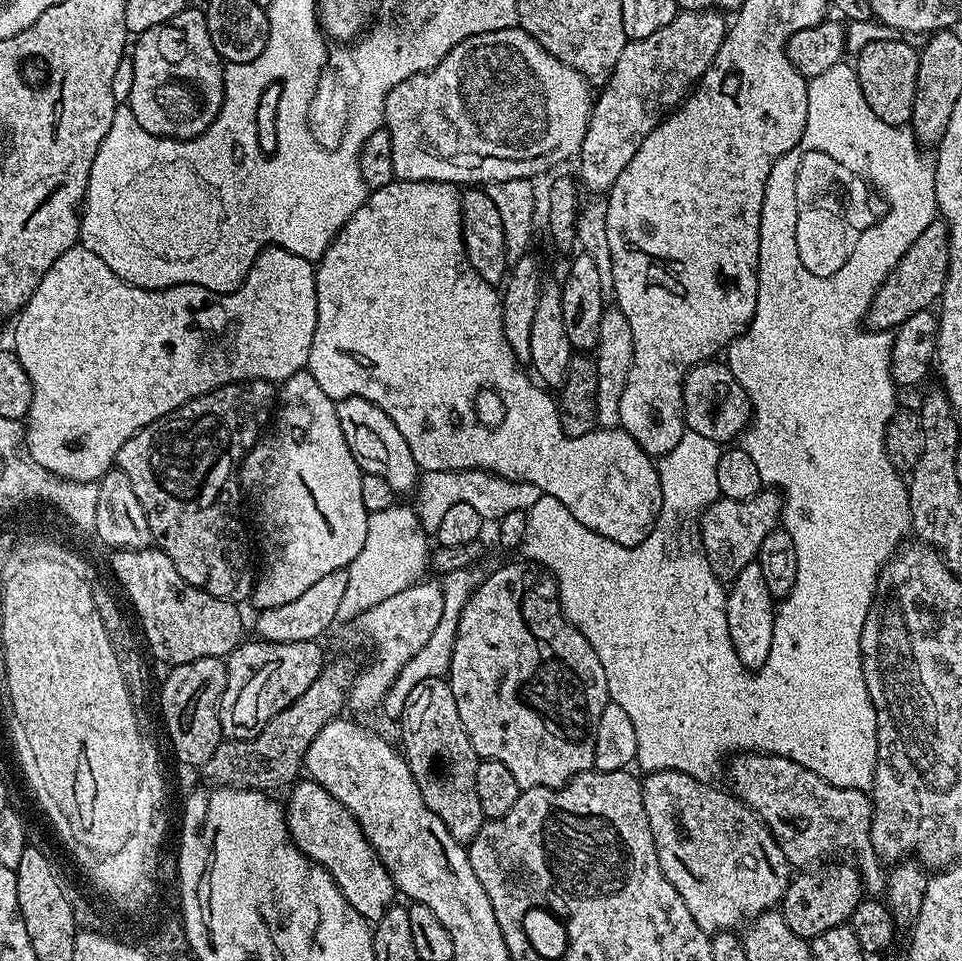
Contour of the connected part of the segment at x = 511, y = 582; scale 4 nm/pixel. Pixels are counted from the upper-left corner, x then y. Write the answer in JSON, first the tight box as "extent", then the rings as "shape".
{"extent":[446,562,609,790],"shape":[[[506,562],[497,573],[484,582],[465,604],[461,616],[457,620],[456,636],[453,638],[452,656],[449,659],[446,679],[454,694],[454,702],[458,706],[458,718],[462,718],[462,726],[470,738],[470,746],[474,746],[480,760],[497,760],[507,766],[510,774],[514,774],[514,782],[523,790],[526,788],[560,788],[568,781],[583,772],[593,771],[595,762],[595,730],[602,710],[609,704],[608,687],[606,686],[606,670],[602,670],[602,662],[598,662],[598,654],[594,654],[594,646],[586,642],[579,628],[575,628],[564,616],[560,608],[560,598],[556,590],[556,579],[547,568],[531,562],[512,564]]]}

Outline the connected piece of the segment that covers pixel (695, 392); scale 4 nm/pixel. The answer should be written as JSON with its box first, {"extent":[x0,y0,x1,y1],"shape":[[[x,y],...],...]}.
{"extent":[683,358,753,446],"shape":[[[716,358],[705,360],[686,374],[683,417],[687,431],[702,434],[702,438],[710,438],[717,446],[724,446],[744,432],[753,414],[746,390],[735,380],[727,363],[718,361]]]}

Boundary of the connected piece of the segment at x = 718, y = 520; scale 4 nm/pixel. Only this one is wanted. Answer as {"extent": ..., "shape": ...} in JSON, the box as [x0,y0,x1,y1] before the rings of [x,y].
{"extent":[698,490,782,582],"shape":[[[761,490],[749,500],[717,498],[704,509],[698,521],[698,540],[710,566],[721,581],[731,582],[742,569],[759,557],[762,538],[778,526],[782,516],[782,496],[776,490]]]}

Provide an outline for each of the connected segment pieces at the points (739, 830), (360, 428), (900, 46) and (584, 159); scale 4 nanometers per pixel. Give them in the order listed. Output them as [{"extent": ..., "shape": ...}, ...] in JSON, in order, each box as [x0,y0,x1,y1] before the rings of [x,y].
[{"extent":[642,770,790,934],"shape":[[[678,770],[649,772],[642,780],[642,806],[646,806],[646,818],[650,822],[650,834],[654,838],[654,846],[656,847],[662,874],[666,874],[670,886],[674,886],[674,890],[678,890],[682,902],[686,902],[686,910],[690,910],[694,922],[698,922],[698,926],[709,934],[739,929],[745,921],[751,922],[757,916],[762,915],[763,912],[775,909],[780,901],[784,899],[784,892],[788,889],[790,883],[788,859],[782,854],[782,850],[772,836],[771,830],[756,817],[751,808],[744,805],[741,800],[737,800],[731,791],[719,792],[718,789],[712,787],[716,786],[702,780],[696,780],[690,774],[682,774]]]},{"extent":[337,396,418,493],"shape":[[[349,396],[337,403],[338,422],[342,422],[342,434],[346,434],[346,446],[350,446],[350,454],[358,462],[361,473],[378,474],[378,478],[386,478],[393,493],[410,493],[417,487],[418,469],[414,462],[414,454],[410,454],[410,446],[406,446],[406,438],[398,431],[398,426],[376,404],[372,404],[363,396]]]},{"extent":[854,38,920,126],"shape":[[[889,38],[886,41],[870,42],[865,49],[855,53],[854,67],[870,110],[874,110],[874,114],[878,114],[878,118],[882,118],[886,124],[904,126],[912,119],[920,54],[915,47],[912,49],[904,41],[907,39],[896,39],[900,40]]]},{"extent":[578,10,726,194],"shape":[[[680,10],[662,30],[641,40],[629,40],[592,106],[586,138],[582,138],[578,153],[578,180],[583,187],[585,184],[600,194],[611,190],[618,182],[618,174],[626,170],[626,162],[638,154],[638,146],[699,84],[724,41],[726,20],[719,14],[716,10]]]}]

